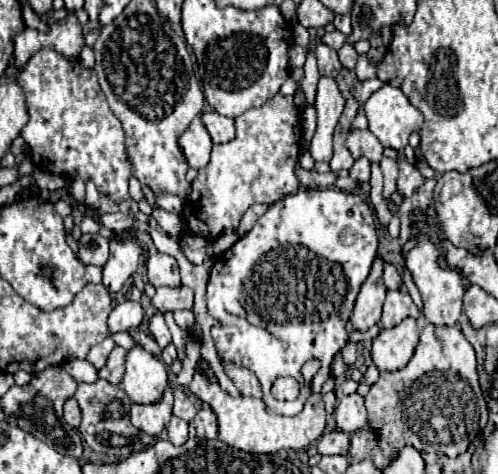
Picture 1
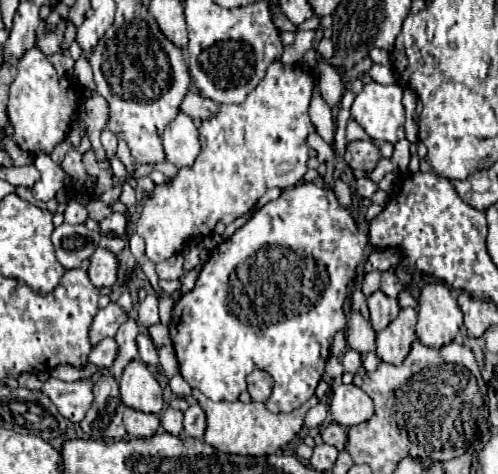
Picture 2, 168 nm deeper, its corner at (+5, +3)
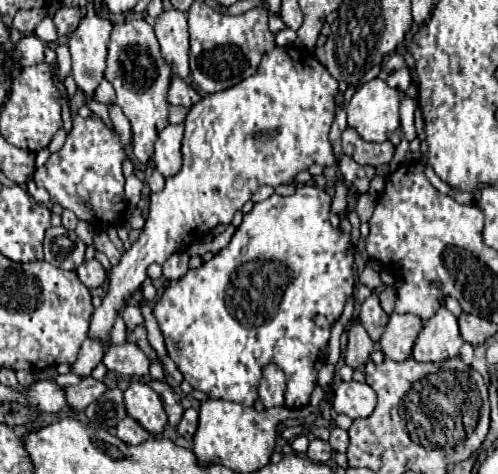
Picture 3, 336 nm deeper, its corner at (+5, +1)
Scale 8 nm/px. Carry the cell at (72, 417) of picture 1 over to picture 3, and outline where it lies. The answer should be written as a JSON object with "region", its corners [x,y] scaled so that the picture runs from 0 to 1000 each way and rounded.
{"region":[[[169,797],[161,810],[133,814],[129,823],[133,823],[133,840],[137,840],[141,861],[153,869],[165,869],[181,848],[201,840],[217,823],[217,814],[205,802]]]}

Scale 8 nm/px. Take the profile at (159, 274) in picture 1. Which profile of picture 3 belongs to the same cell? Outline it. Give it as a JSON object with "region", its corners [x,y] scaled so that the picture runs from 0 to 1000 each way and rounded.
{"region":[[[349,532],[349,536],[325,557],[329,582],[333,582],[337,591],[357,591],[357,586],[365,586],[365,582],[378,574],[378,549],[382,549],[378,532]]]}

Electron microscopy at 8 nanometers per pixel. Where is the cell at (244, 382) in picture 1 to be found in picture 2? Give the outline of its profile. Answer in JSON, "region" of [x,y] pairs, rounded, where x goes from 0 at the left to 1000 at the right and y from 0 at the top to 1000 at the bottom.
{"region":[[[510,781],[498,797],[498,827],[506,835],[510,848],[534,848],[538,835],[542,835],[542,823],[546,823],[546,797],[526,785],[526,781]]]}

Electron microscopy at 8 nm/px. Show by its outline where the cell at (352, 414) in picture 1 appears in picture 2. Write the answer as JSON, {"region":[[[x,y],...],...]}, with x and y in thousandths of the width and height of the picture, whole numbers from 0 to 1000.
{"region":[[[687,810],[683,819],[675,819],[675,827],[667,835],[663,873],[667,873],[671,890],[703,903],[703,899],[727,895],[739,882],[747,882],[751,852],[747,852],[743,835],[731,823],[723,823],[719,814]]]}

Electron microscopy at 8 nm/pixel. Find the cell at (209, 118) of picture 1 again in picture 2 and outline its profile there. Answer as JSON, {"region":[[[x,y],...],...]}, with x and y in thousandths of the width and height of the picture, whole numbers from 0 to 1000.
{"region":[[[378,194],[361,232],[369,241],[378,241],[390,257],[410,257],[418,249],[430,249],[434,245],[434,232],[438,232],[438,219],[418,211],[418,207],[406,207],[402,198],[394,194]]]}

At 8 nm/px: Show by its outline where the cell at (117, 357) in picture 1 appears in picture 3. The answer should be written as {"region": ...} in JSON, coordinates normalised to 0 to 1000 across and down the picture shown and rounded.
{"region":[[[257,641],[257,646],[245,654],[245,671],[249,671],[253,688],[257,688],[257,700],[265,700],[273,688],[289,684],[289,671],[285,671],[285,662],[281,662],[281,650],[277,650],[277,646],[265,646],[265,641]]]}

